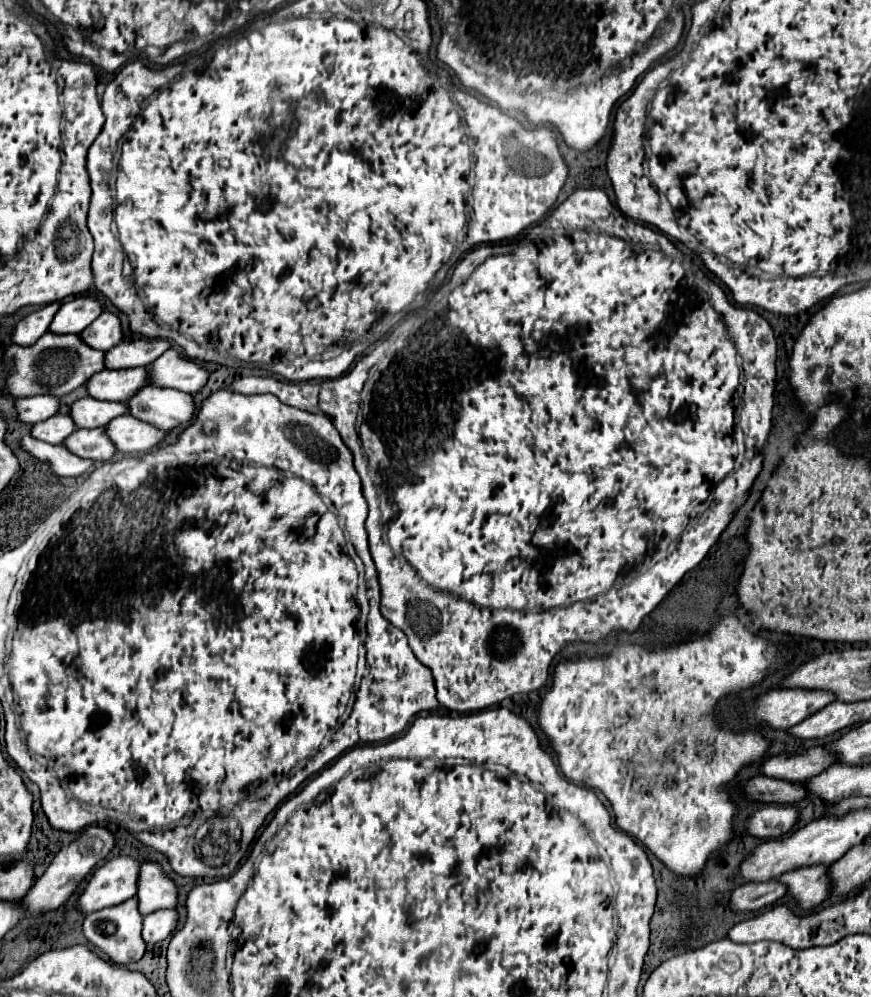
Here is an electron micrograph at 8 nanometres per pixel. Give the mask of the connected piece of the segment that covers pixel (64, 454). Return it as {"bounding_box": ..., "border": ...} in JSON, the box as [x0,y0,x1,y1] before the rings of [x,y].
{"bounding_box":[20,436,94,476],"border":[[[24,436],[20,440],[20,448],[26,454],[34,456],[36,460],[46,462],[56,476],[80,476],[94,466],[92,460],[78,458],[78,456],[70,454],[64,446],[52,446],[42,440],[36,440],[32,436]]]}

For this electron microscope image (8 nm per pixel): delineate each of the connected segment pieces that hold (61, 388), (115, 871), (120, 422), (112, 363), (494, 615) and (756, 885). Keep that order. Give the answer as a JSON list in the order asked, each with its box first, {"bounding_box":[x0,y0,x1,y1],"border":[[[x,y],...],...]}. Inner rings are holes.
[{"bounding_box":[4,332,104,398],"border":[[[46,332],[36,344],[32,346],[8,346],[4,352],[6,362],[12,362],[10,374],[6,378],[6,390],[14,398],[50,394],[50,396],[64,396],[74,388],[82,386],[94,372],[104,370],[104,352],[88,348],[80,336],[76,334],[52,334]]]},{"bounding_box":[76,856,140,914],"border":[[[118,856],[96,868],[76,900],[76,910],[90,914],[132,898],[136,894],[138,868],[140,862],[130,856]]]},{"bounding_box":[104,416,166,454],"border":[[[118,416],[104,428],[106,428],[106,434],[110,436],[110,440],[114,440],[114,446],[118,448],[118,452],[124,452],[124,454],[148,452],[166,434],[164,430],[158,430],[132,416]]]},{"bounding_box":[106,340,170,368],"border":[[[130,340],[120,342],[114,348],[106,352],[106,368],[136,368],[136,366],[148,366],[158,356],[162,356],[170,344],[166,340]]]},{"bounding_box":[228,190,776,712],"border":[[[576,190],[554,210],[554,230],[548,228],[544,220],[516,242],[480,246],[468,252],[456,266],[448,284],[444,284],[422,310],[406,318],[386,338],[386,350],[378,346],[368,356],[360,358],[344,376],[322,382],[282,382],[276,378],[248,376],[236,378],[228,386],[228,390],[238,394],[270,392],[288,406],[324,414],[350,446],[356,472],[364,484],[364,498],[368,502],[366,532],[382,588],[382,616],[406,634],[414,656],[432,670],[438,692],[436,696],[444,708],[454,712],[476,712],[500,704],[504,698],[514,694],[534,692],[546,684],[552,660],[568,644],[600,644],[616,630],[632,634],[640,626],[642,618],[660,604],[660,600],[682,580],[682,576],[700,564],[722,530],[728,526],[732,514],[746,500],[746,494],[762,468],[762,446],[772,426],[776,340],[770,324],[760,314],[750,308],[732,306],[716,284],[710,286],[710,294],[714,292],[718,310],[708,304],[708,294],[696,286],[694,272],[688,268],[686,256],[678,248],[674,256],[674,244],[666,236],[624,216],[616,206],[612,206],[604,190]],[[736,350],[742,356],[744,368],[743,395],[740,370],[736,366]],[[395,356],[402,356],[402,364],[392,364]],[[734,392],[738,392],[738,404],[741,398],[737,425],[742,428],[746,442],[746,456],[740,468],[734,468],[738,456],[738,444],[734,444]],[[358,408],[362,410],[364,422],[357,432]],[[370,472],[380,484],[380,496],[376,484],[370,484],[370,480],[374,480]],[[400,512],[404,512],[404,516],[408,514],[404,524],[400,524]]]},{"bounding_box":[730,880,786,912],"border":[[[778,880],[768,882],[750,882],[734,888],[730,894],[730,910],[734,912],[756,912],[786,894],[786,888]]]}]

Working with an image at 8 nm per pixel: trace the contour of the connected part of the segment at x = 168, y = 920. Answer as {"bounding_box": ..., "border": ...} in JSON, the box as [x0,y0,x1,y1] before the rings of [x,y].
{"bounding_box":[142,910,178,944],"border":[[[158,910],[144,916],[142,938],[146,940],[146,944],[162,942],[176,928],[176,920],[178,920],[176,910]]]}

